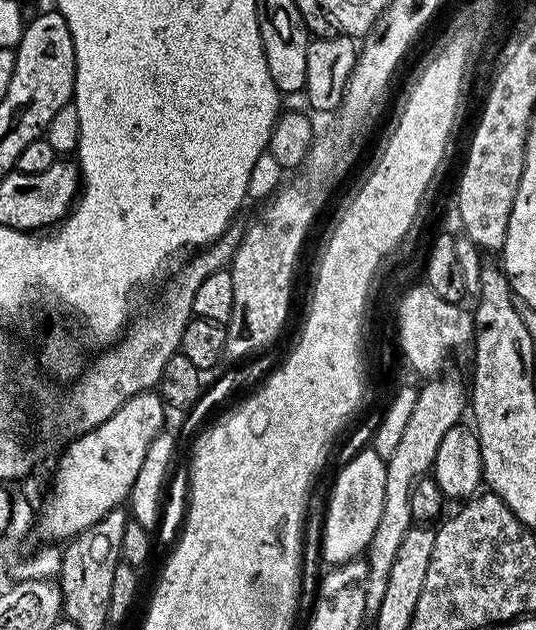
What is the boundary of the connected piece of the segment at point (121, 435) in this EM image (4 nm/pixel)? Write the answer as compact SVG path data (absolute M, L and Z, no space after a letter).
M159 392L139 393L126 399L126 403L122 403L122 407L118 407L118 411L114 411L114 415L106 419L106 423L94 427L88 433L81 433L69 444L72 446L65 451L64 458L56 467L52 490L49 491L44 506L40 505L38 509L38 531L40 527L45 542L64 543L77 537L82 531L86 531L86 527L98 523L102 515L121 508L131 498L134 479L138 479L138 470L142 468L142 459L146 459L150 443L165 428L164 413L166 414L166 406Z

